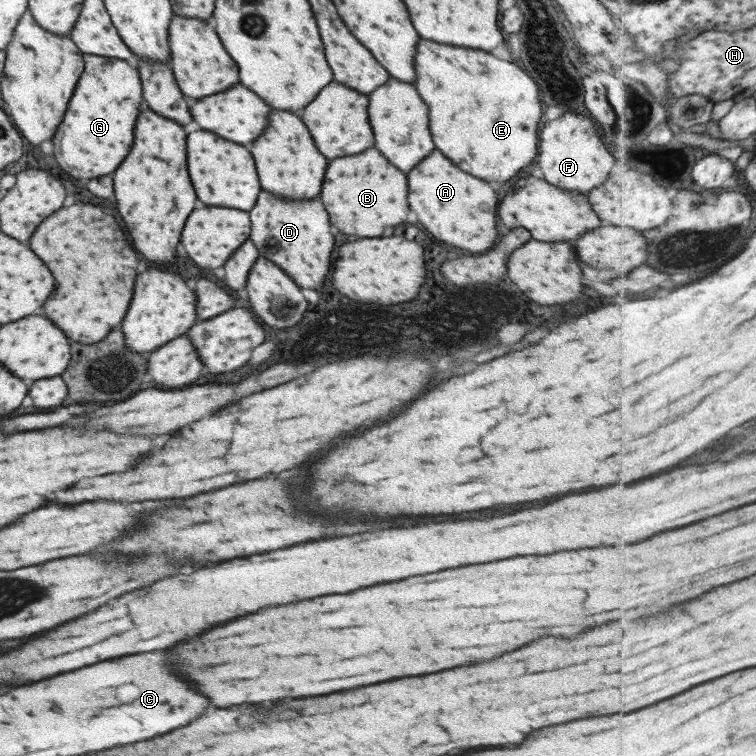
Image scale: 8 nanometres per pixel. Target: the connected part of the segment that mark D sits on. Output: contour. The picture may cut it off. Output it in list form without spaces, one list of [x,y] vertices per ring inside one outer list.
[[[265,190],[260,192],[255,206],[249,210],[249,240],[257,249],[258,256],[281,268],[295,286],[317,290],[329,272],[329,258],[333,250],[333,236],[329,232],[331,224],[319,198],[313,202],[297,202],[279,198]]]

